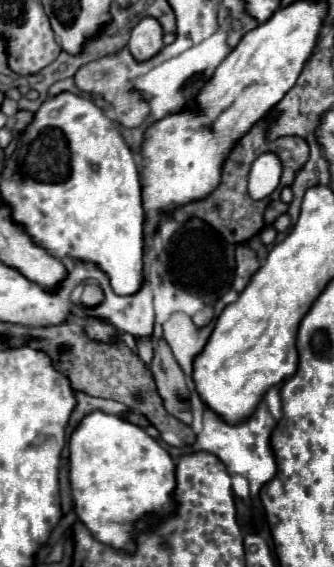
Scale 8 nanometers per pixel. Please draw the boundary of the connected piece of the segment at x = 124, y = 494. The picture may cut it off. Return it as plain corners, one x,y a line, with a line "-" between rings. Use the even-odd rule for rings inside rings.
106,412
84,416
70,434
68,448
78,518
96,540
112,548
134,550
130,532
142,528
142,516
170,508
170,492
174,492
174,462
170,454
142,428

